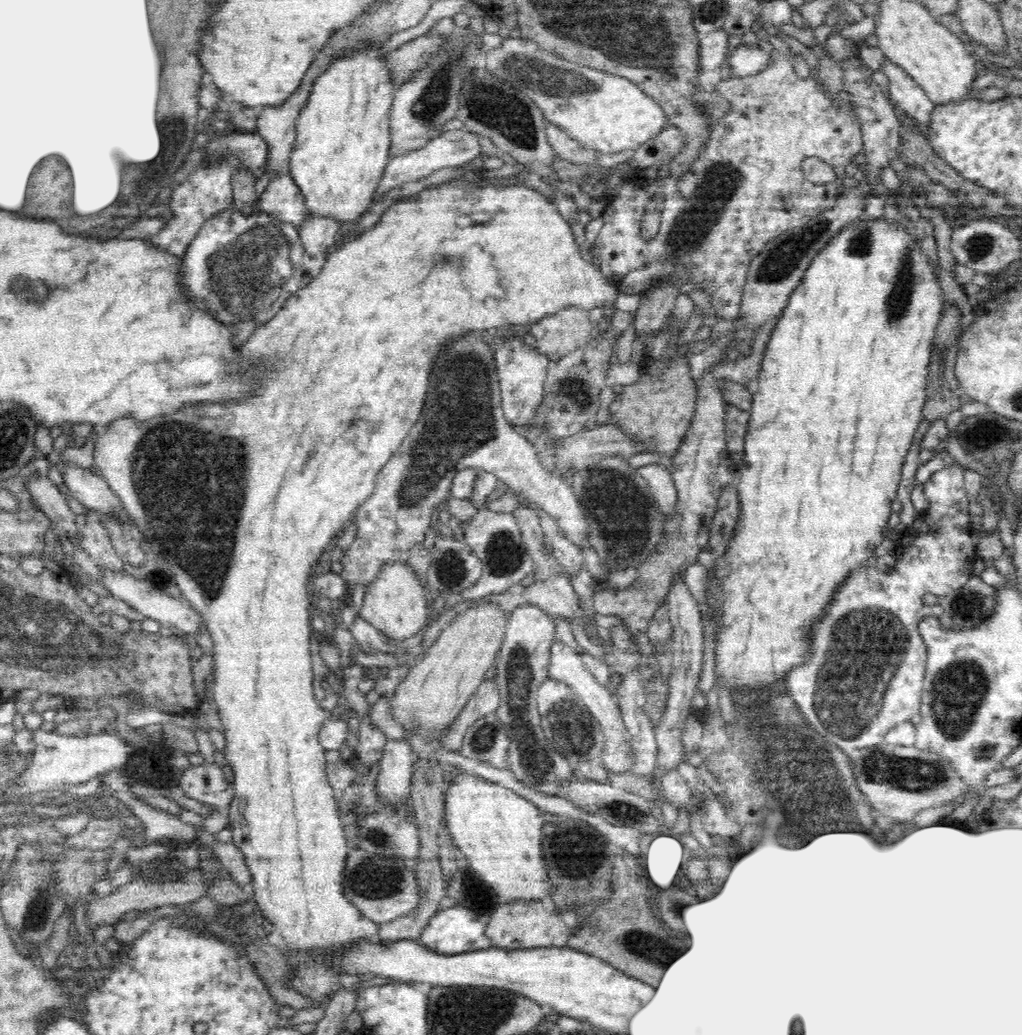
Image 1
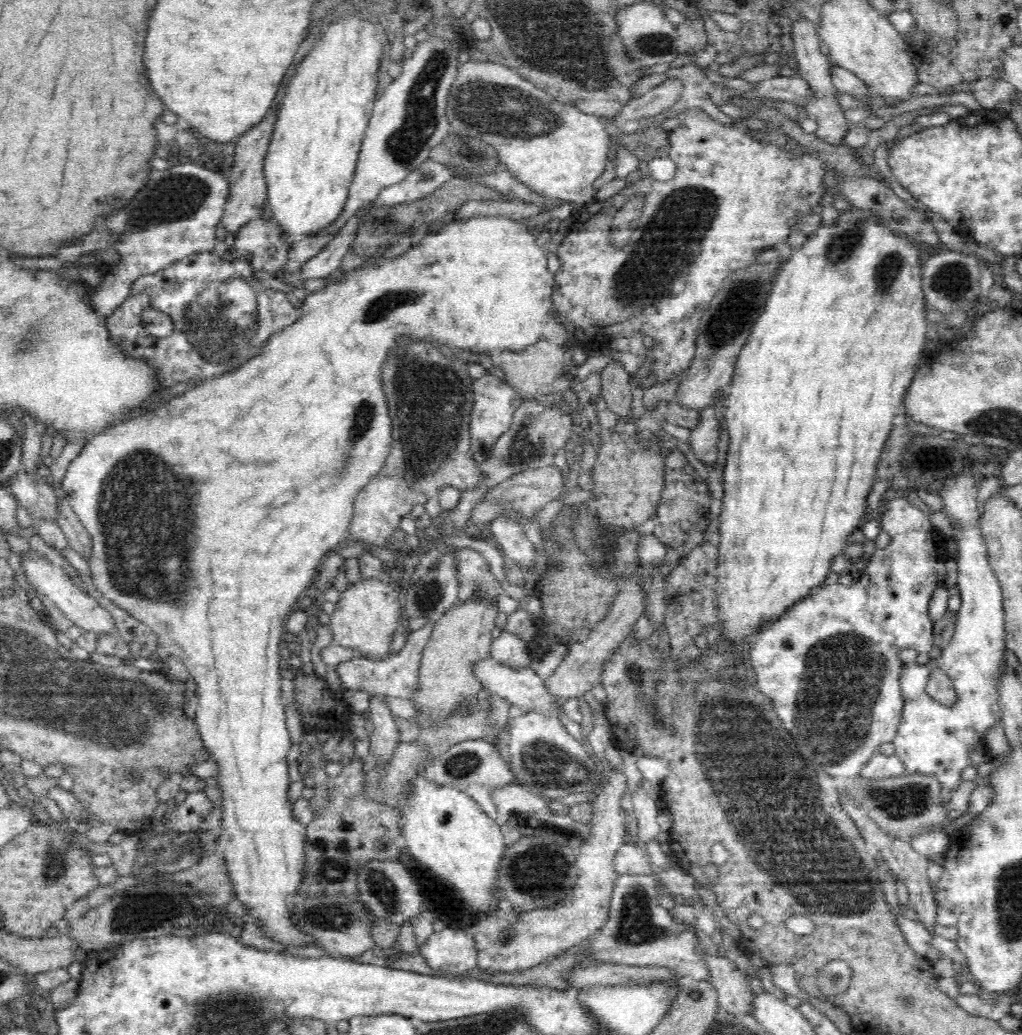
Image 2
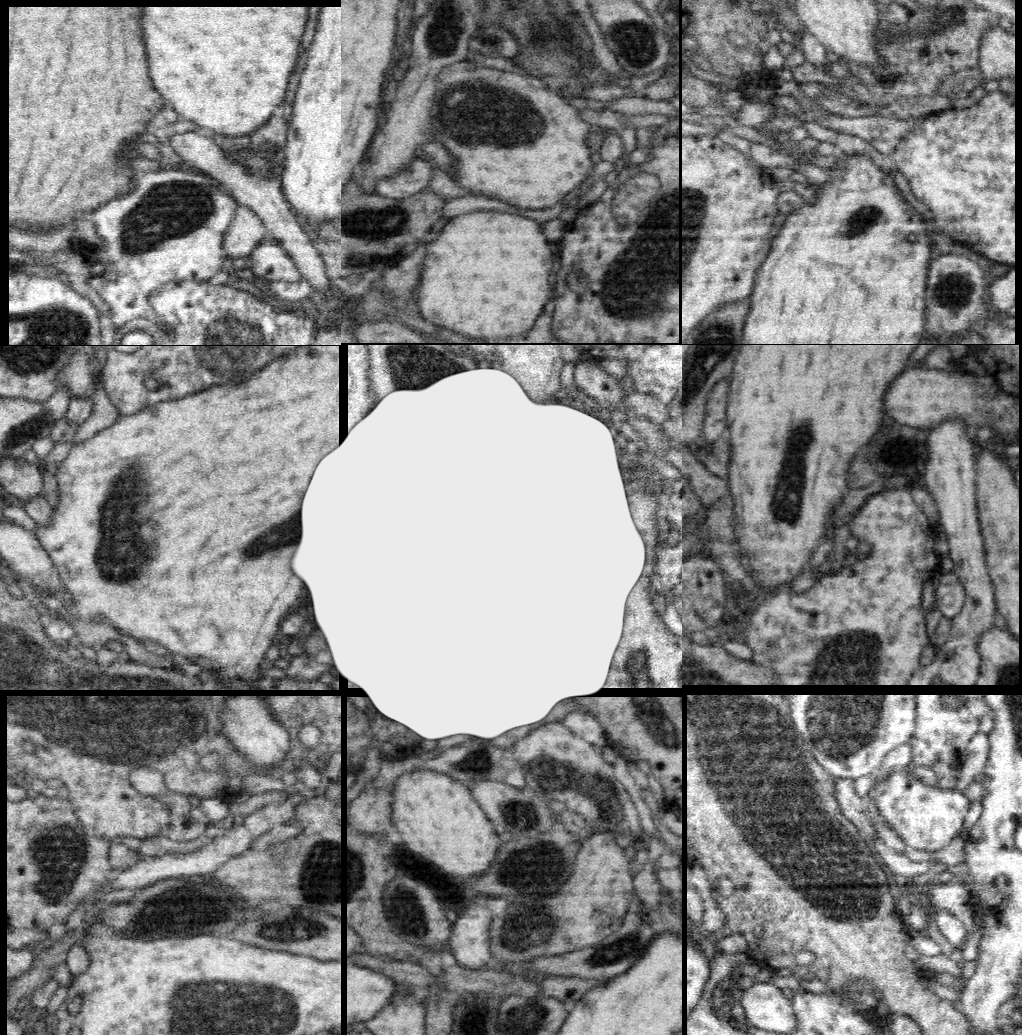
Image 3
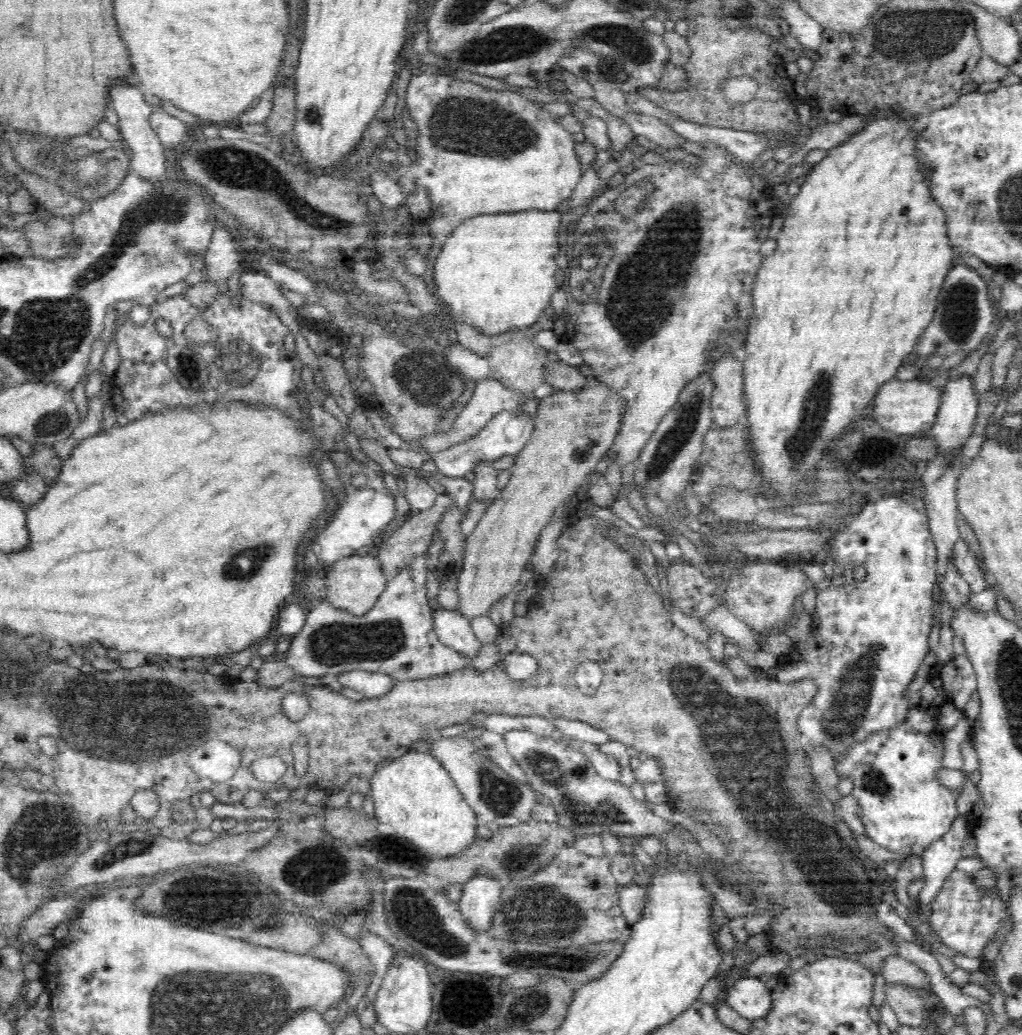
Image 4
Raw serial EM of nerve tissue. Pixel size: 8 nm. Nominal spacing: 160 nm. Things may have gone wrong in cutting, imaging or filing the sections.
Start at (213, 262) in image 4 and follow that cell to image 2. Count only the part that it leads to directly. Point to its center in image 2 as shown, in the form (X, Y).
(248, 195)

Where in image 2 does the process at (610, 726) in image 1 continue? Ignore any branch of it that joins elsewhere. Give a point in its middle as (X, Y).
(522, 687)

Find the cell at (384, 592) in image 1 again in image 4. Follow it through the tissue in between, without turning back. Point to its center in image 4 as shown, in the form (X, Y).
(354, 585)

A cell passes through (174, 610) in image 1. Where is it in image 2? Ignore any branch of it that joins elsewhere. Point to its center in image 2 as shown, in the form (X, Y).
(51, 582)

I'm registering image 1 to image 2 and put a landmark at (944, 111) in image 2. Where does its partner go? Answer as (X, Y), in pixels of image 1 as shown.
(978, 85)

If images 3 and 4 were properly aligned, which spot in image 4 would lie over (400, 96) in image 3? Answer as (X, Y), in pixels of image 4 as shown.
(403, 98)

